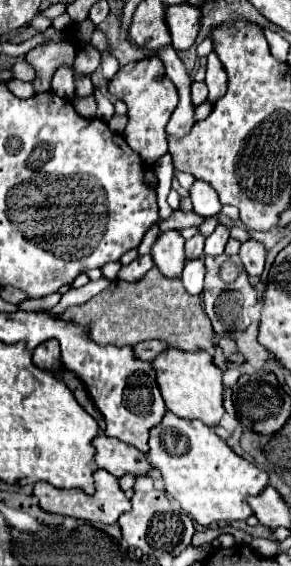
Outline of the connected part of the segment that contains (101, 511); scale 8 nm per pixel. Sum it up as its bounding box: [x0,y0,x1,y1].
[33,469,131,523]

